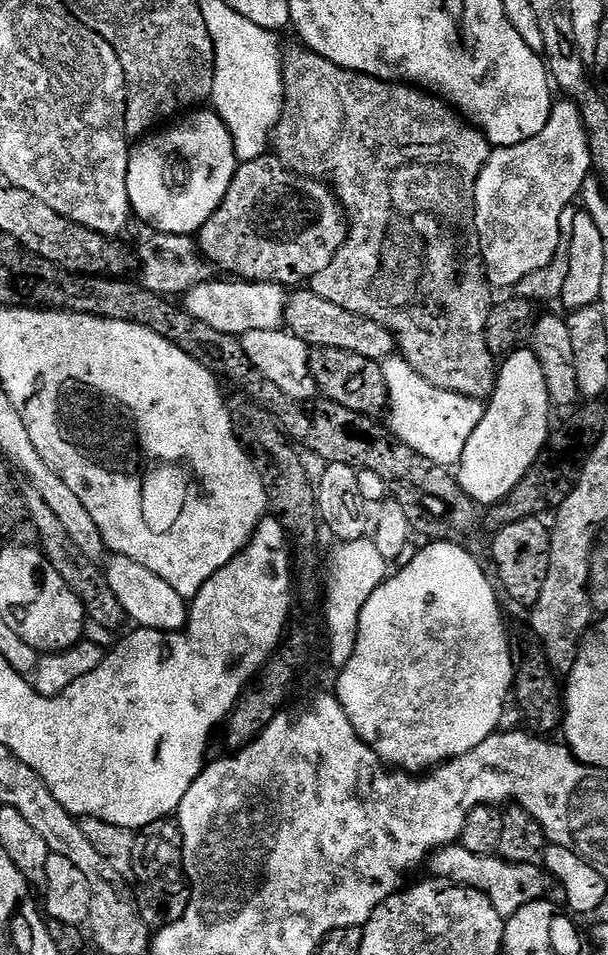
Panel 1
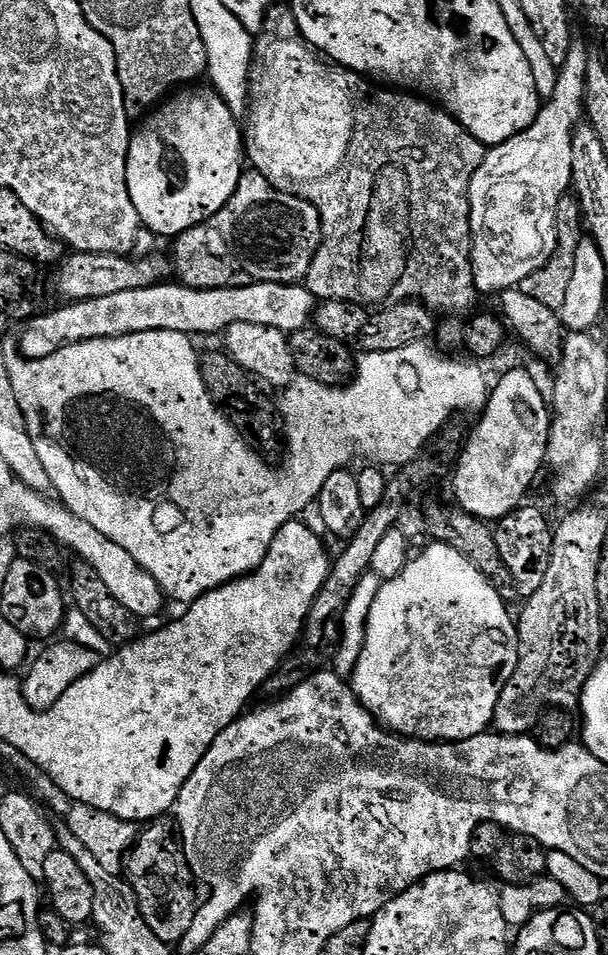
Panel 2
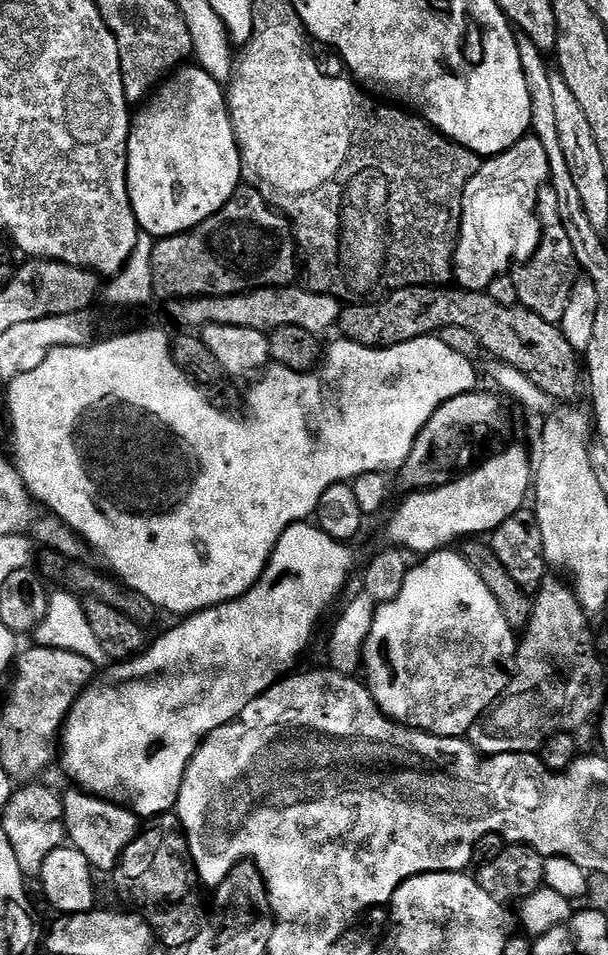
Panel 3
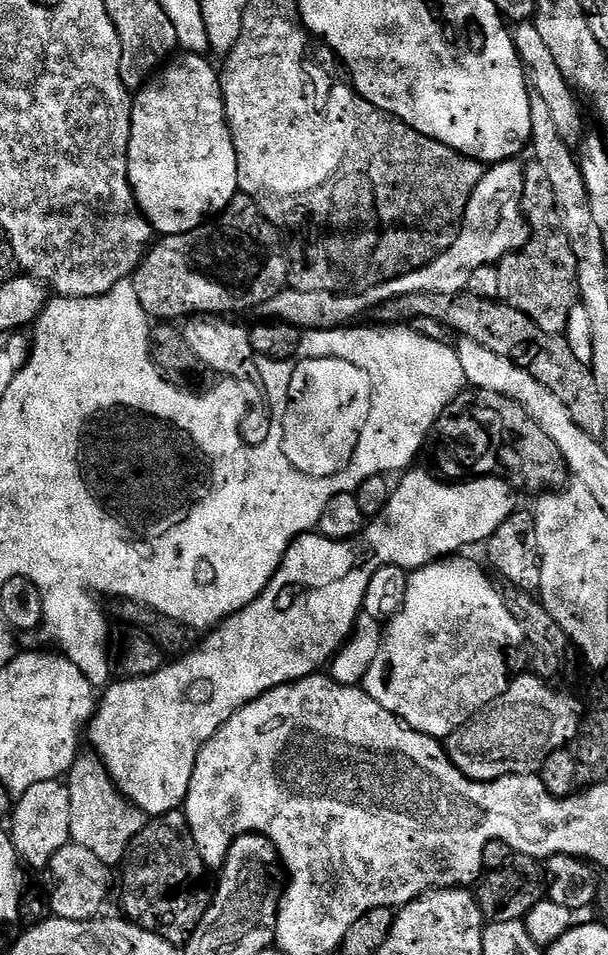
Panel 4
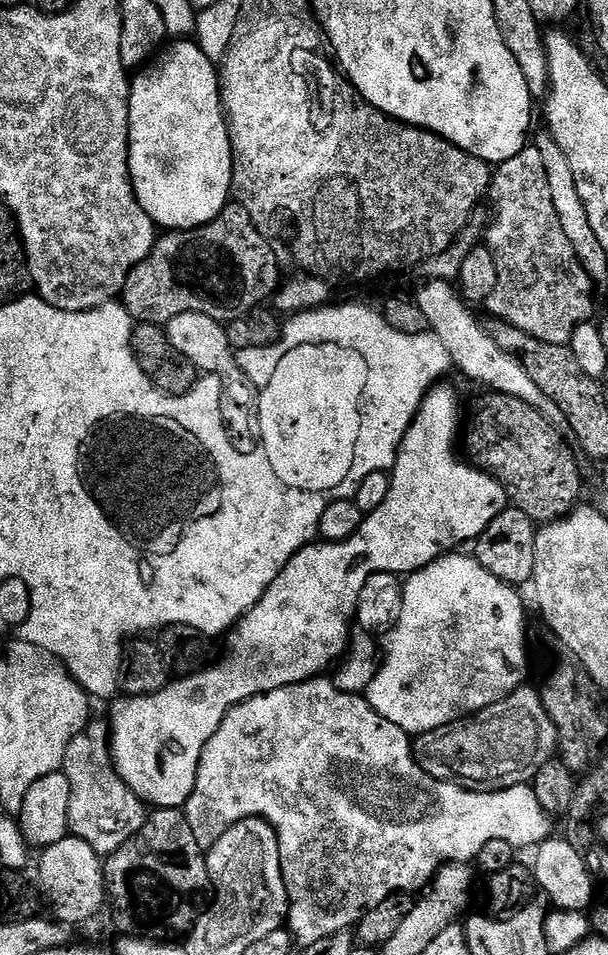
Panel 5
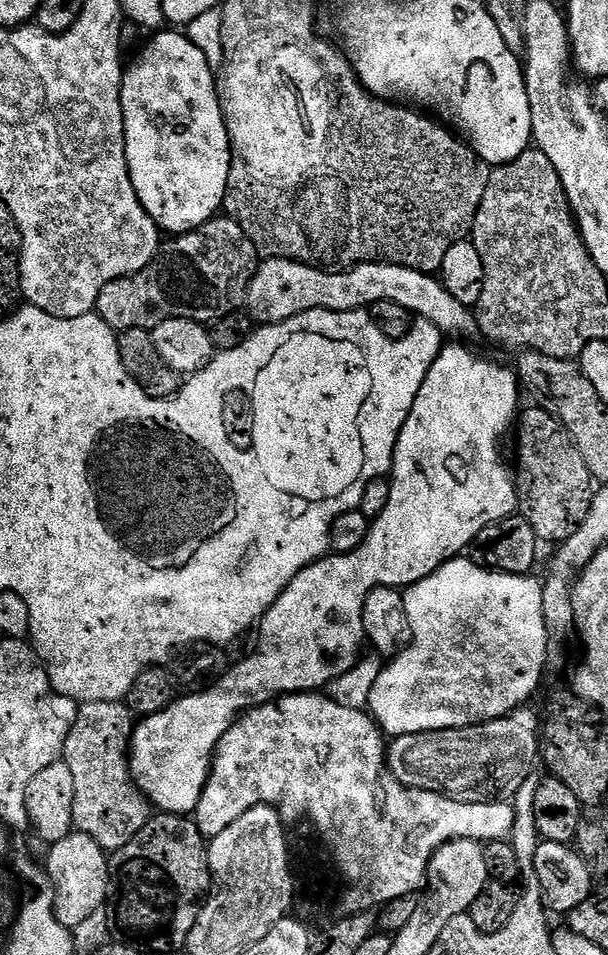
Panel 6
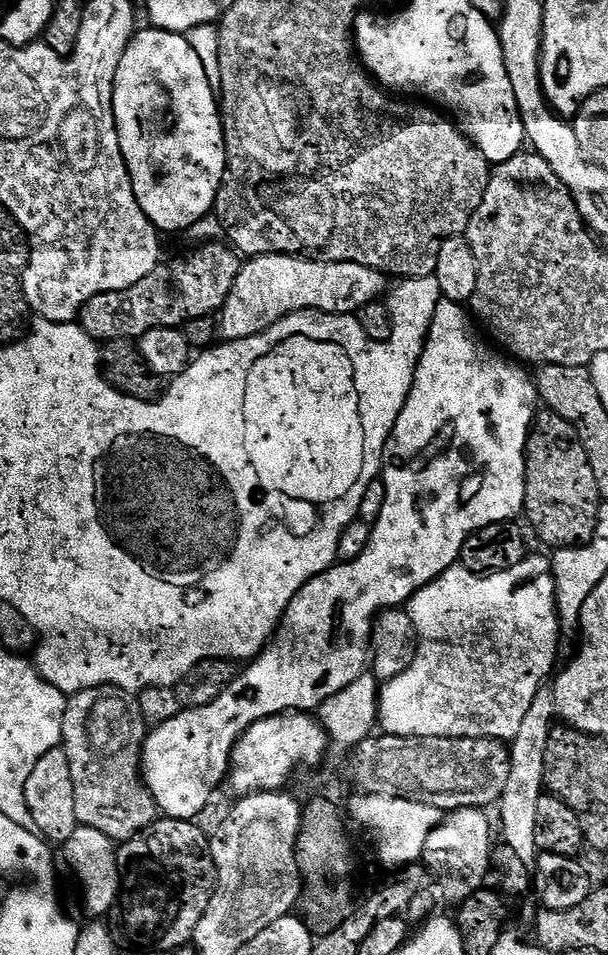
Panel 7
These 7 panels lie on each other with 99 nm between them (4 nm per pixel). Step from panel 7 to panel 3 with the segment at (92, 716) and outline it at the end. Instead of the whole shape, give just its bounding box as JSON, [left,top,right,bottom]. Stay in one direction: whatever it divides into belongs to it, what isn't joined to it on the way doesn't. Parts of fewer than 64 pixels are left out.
[62,790,141,873]

